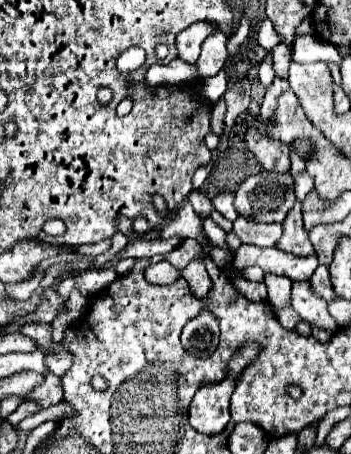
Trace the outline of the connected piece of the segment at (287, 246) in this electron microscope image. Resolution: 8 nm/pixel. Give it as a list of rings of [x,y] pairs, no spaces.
[[[295,202],[295,206],[287,212],[287,218],[283,220],[283,236],[277,242],[277,248],[283,252],[291,252],[295,256],[313,256],[313,244],[309,242],[309,232],[303,226],[301,216],[301,204]]]

